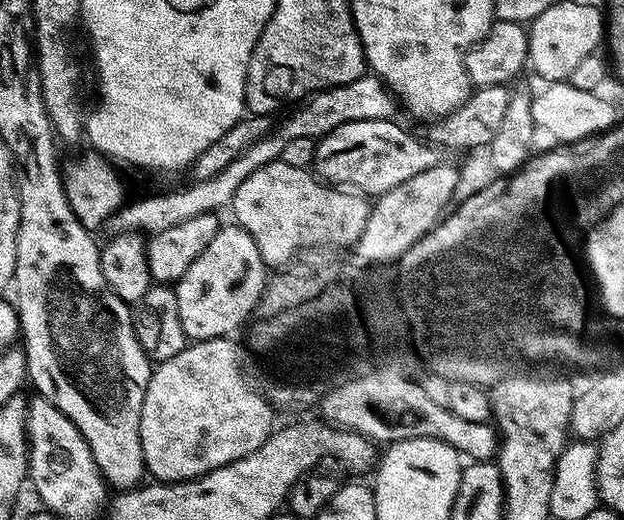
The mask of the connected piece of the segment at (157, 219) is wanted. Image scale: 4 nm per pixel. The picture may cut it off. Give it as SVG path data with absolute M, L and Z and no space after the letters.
M364 73L357 81L349 81L336 87L324 87L322 91L314 92L300 107L303 108L293 112L280 127L278 124L270 135L253 141L249 149L237 153L237 157L233 157L233 161L229 161L229 165L221 169L221 173L216 173L208 179L188 182L188 187L179 187L176 191L165 191L161 195L147 195L136 203L128 202L120 207L109 220L109 227L112 227L110 230L115 233L125 231L154 233L169 229L172 225L179 225L181 221L187 221L189 217L197 217L201 213L222 212L222 207L224 210L237 193L241 181L245 181L249 173L276 162L281 149L285 149L289 141L293 141L296 137L318 140L349 121L391 119L394 111L397 111L397 100L378 75Z

